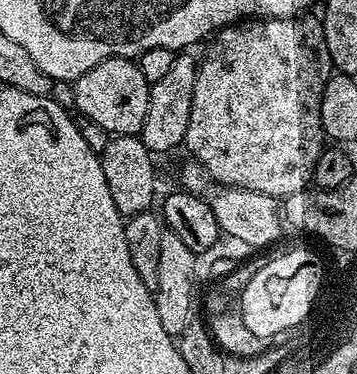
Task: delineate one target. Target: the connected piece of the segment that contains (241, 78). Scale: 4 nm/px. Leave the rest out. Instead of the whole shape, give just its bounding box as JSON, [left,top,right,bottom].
[185,16,332,200]

